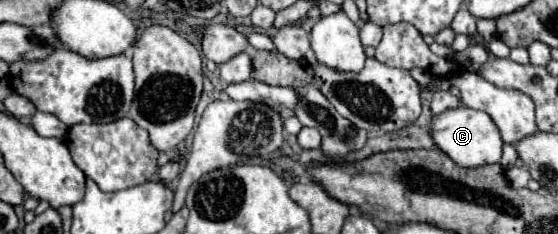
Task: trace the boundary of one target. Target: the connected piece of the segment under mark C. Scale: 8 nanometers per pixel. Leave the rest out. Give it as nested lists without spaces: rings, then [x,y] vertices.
[[[457,107],[441,115],[433,115],[431,127],[433,127],[433,139],[437,147],[461,167],[479,167],[479,165],[501,161],[503,139],[493,119],[483,111],[475,111],[469,107]]]

